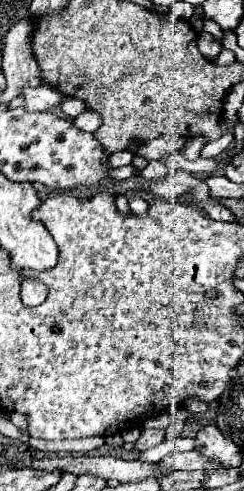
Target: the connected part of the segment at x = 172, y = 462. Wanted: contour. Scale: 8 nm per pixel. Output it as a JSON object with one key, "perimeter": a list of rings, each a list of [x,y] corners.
{"perimeter":[[[189,451],[189,453],[173,453],[169,457],[165,457],[163,461],[159,461],[163,473],[171,473],[171,471],[193,471],[193,469],[217,469],[217,463],[209,461],[207,457],[201,457],[201,453],[197,451]]]}

